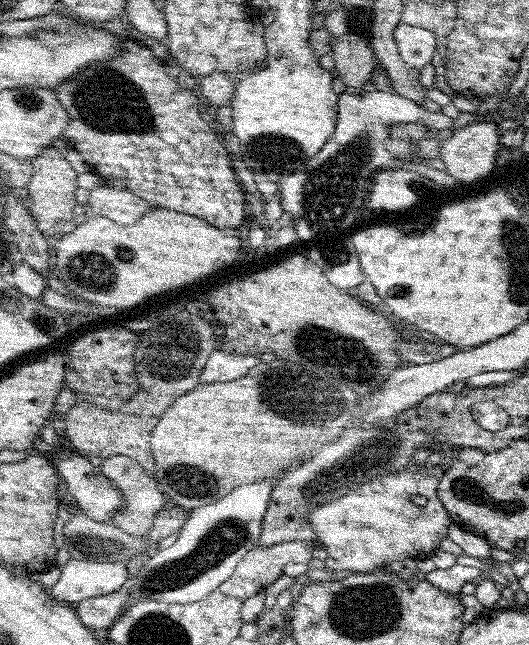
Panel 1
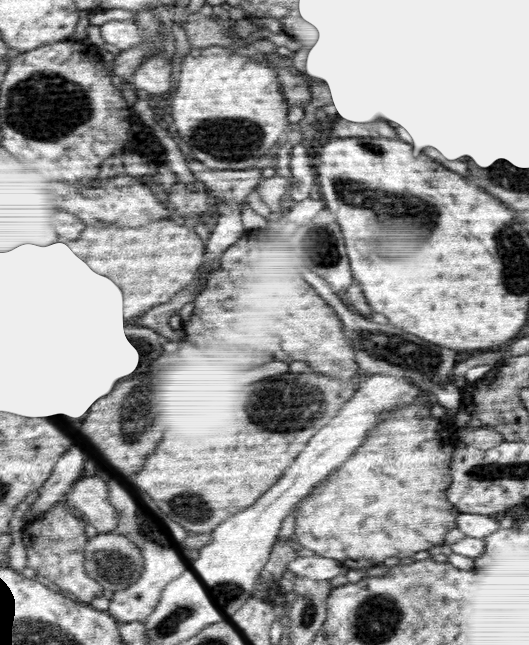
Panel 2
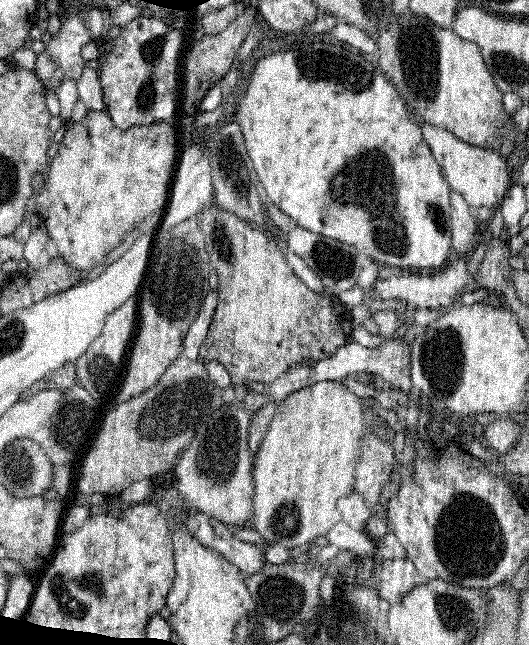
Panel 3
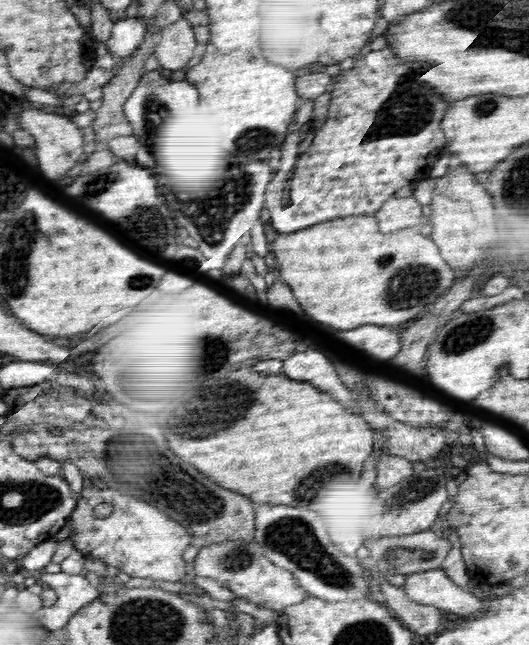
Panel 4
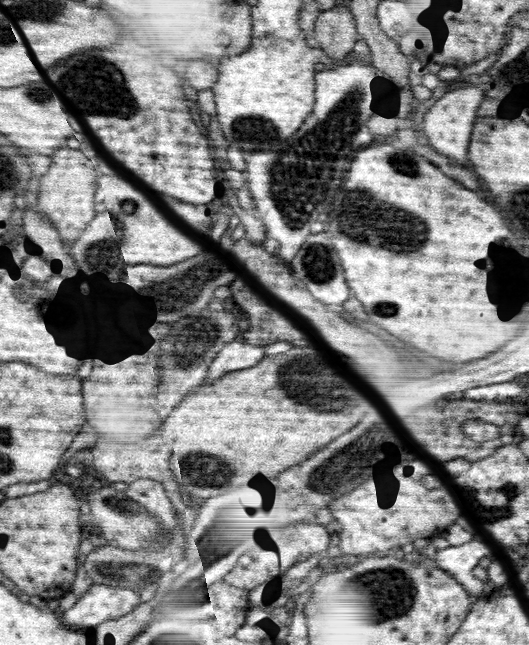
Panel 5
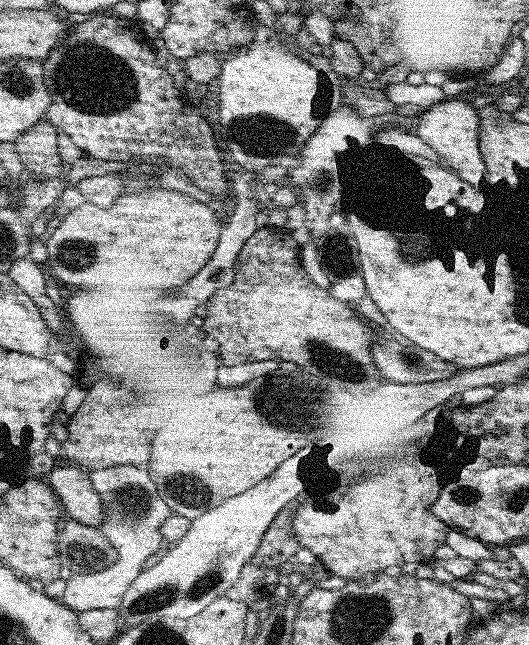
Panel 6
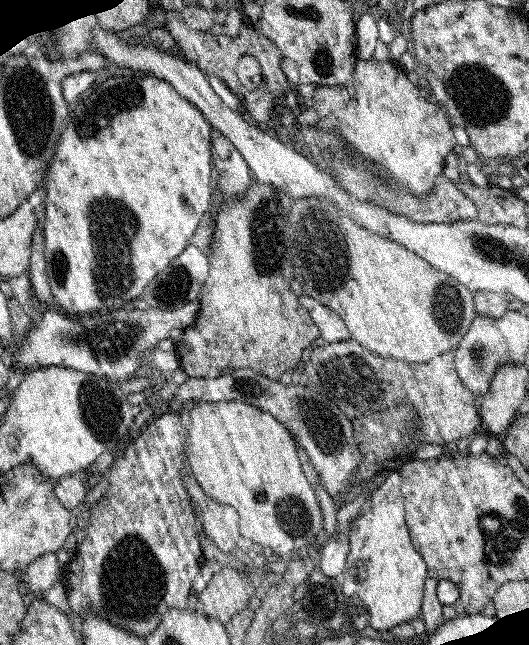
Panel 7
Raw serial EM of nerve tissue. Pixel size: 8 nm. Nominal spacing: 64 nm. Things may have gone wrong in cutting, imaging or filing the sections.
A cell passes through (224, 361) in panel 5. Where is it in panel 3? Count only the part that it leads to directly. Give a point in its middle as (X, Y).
(195, 334)

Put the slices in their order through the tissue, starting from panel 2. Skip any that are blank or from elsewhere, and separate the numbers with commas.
2, 3, 6, 7, 1, 5, 4

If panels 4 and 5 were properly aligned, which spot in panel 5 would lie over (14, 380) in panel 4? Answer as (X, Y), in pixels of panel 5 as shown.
(514, 399)

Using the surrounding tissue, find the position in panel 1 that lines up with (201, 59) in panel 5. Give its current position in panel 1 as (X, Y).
(221, 77)

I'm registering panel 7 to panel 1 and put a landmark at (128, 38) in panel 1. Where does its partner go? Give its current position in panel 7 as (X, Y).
(70, 587)

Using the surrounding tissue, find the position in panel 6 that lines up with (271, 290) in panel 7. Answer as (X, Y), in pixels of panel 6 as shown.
(290, 344)

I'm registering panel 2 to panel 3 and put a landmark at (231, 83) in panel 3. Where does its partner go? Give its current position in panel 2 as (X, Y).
(494, 356)

